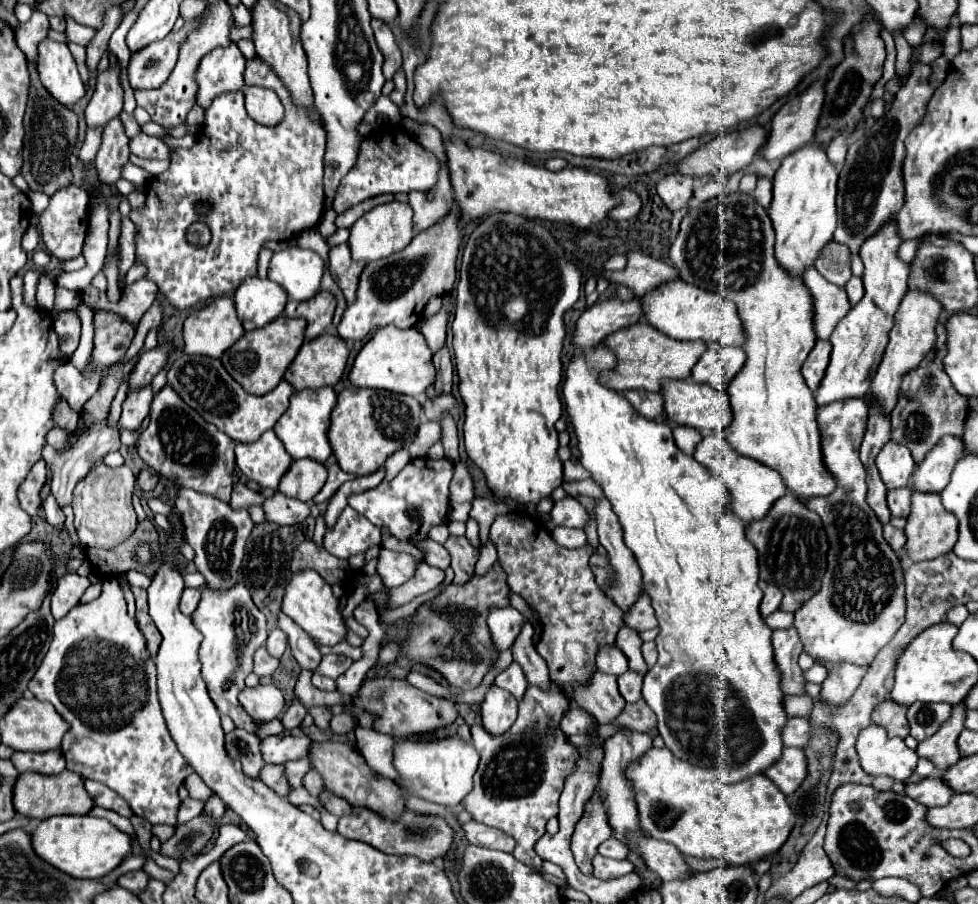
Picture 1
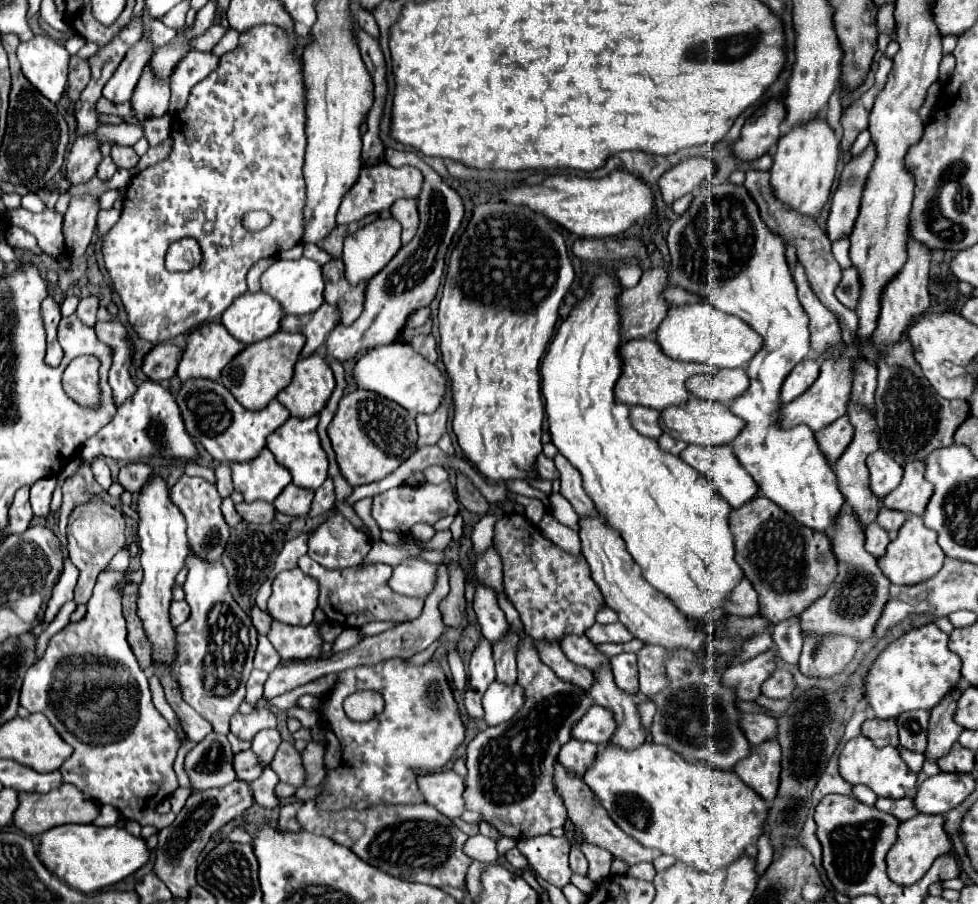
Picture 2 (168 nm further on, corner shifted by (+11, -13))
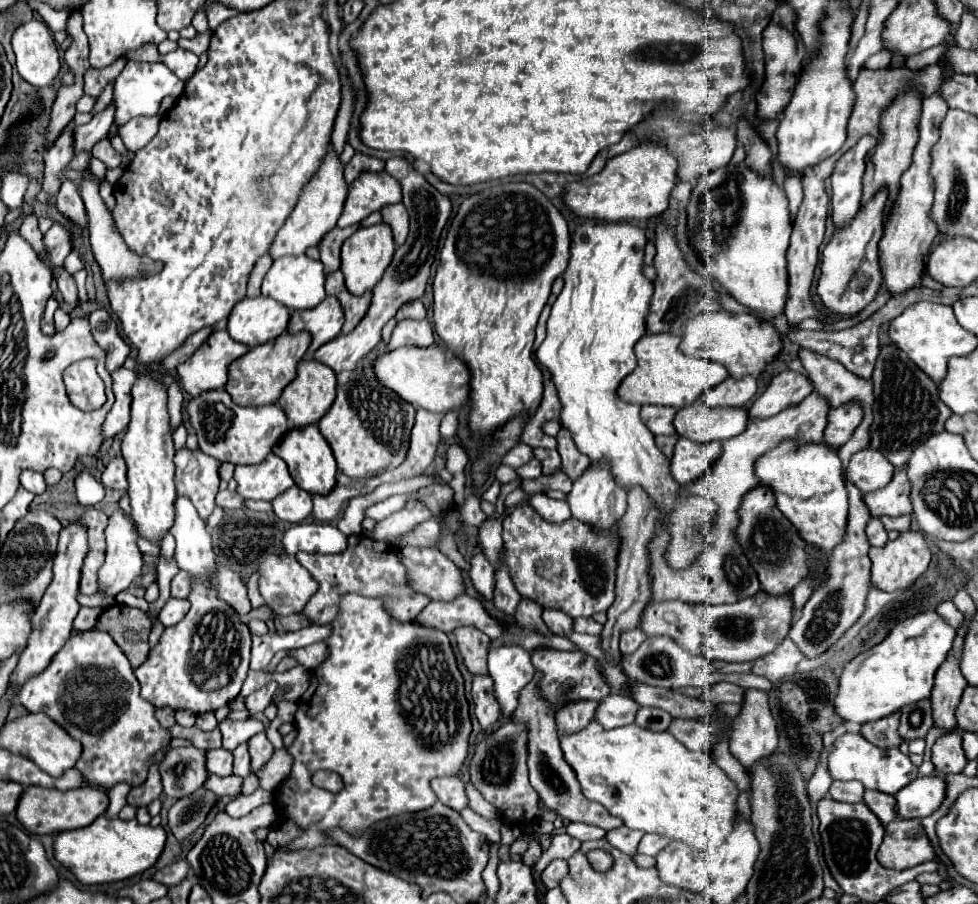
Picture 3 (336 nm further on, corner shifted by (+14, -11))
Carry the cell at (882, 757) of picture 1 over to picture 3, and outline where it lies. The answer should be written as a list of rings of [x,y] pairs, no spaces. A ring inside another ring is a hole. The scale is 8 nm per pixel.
[[[842,734],[834,742],[834,750],[828,756],[828,772],[834,780],[858,780],[868,790],[878,790],[884,794],[896,794],[900,788],[918,778],[918,768],[910,762],[906,754],[898,748],[878,748],[866,742],[862,734]]]

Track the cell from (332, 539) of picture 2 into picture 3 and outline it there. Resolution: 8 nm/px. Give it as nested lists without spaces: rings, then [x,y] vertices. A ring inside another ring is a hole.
[[[308,522],[292,526],[284,534],[282,546],[286,554],[296,554],[300,550],[310,554],[334,554],[346,548],[346,536],[332,524]]]

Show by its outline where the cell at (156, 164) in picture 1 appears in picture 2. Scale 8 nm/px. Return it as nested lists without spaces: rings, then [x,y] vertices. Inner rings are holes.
[[[167,138],[167,140],[159,142],[157,146],[151,146],[151,148],[147,150],[147,154],[139,160],[139,164],[131,170],[131,176],[135,176],[135,174],[139,174],[139,172],[151,168],[153,164],[165,160],[165,158],[171,154],[171,150],[173,150],[173,138]]]

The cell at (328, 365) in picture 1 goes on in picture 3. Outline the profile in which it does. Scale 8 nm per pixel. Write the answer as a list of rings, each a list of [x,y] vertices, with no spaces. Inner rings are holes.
[[[302,360],[298,364],[298,376],[294,378],[294,382],[290,382],[290,386],[286,386],[278,404],[286,412],[290,424],[300,428],[300,426],[316,424],[330,410],[334,398],[336,398],[336,374],[334,374],[334,370],[330,370],[328,366],[322,366],[320,362],[314,362],[314,360]]]

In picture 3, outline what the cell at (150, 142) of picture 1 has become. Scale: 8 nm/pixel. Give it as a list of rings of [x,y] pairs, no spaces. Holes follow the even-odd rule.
[[[104,138],[102,142],[98,142],[98,144],[94,146],[92,154],[94,154],[94,158],[102,160],[108,168],[116,168],[116,166],[120,166],[120,162],[122,162],[122,154],[118,154],[118,152],[110,146],[110,140],[108,140],[108,138]]]

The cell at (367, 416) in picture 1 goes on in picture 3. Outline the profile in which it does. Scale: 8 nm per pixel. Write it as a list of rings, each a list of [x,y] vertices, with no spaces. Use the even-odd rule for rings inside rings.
[[[354,378],[338,386],[336,400],[318,422],[322,436],[330,442],[338,468],[350,478],[370,478],[384,470],[394,470],[410,446],[416,408],[376,378]]]

